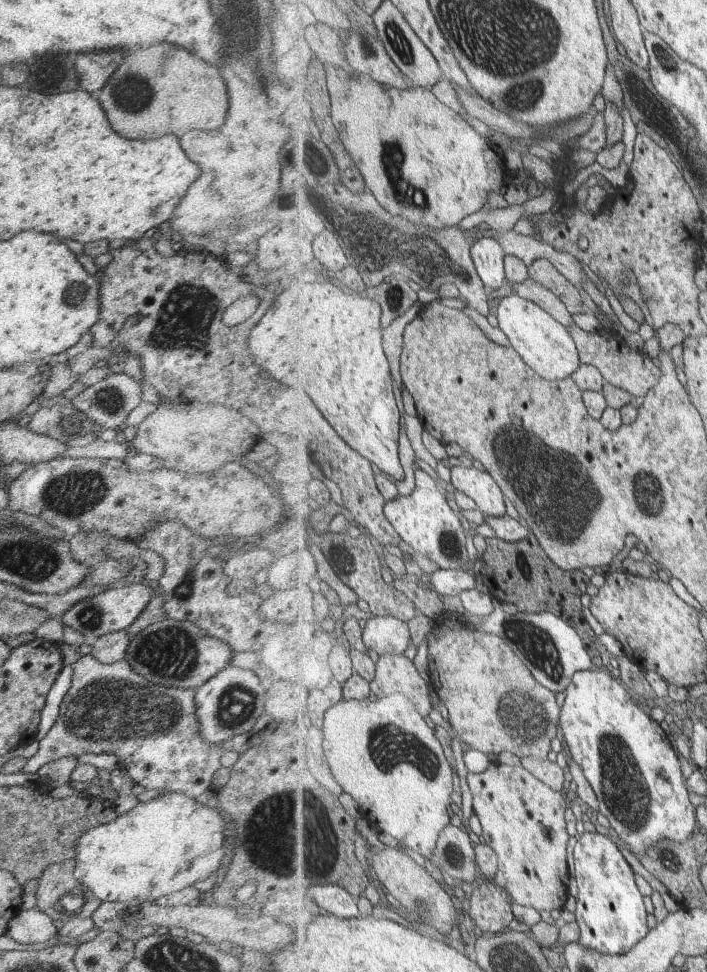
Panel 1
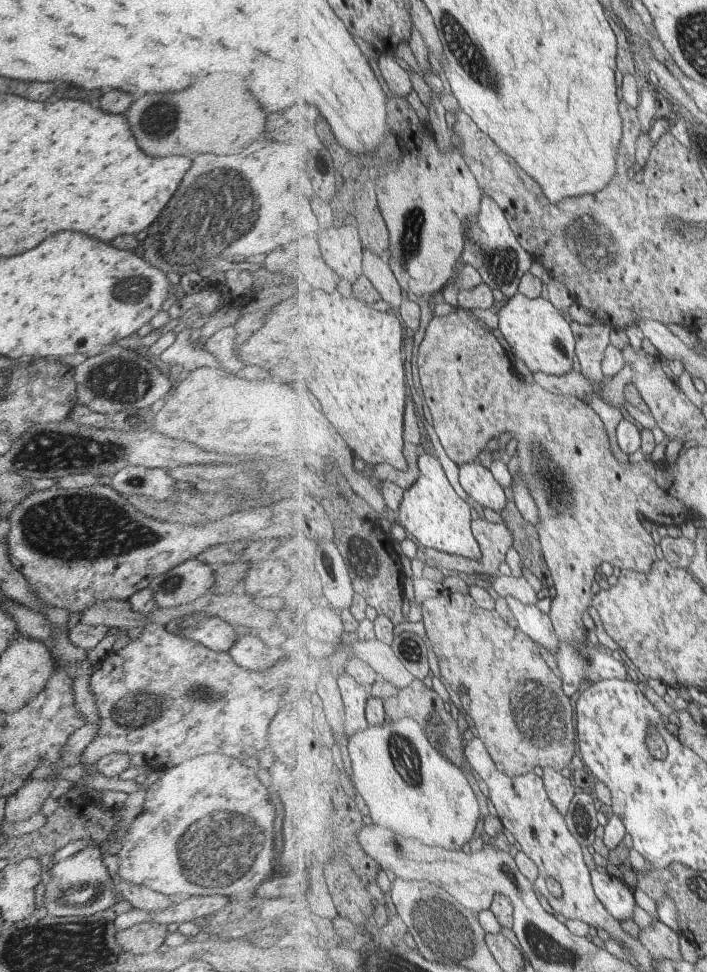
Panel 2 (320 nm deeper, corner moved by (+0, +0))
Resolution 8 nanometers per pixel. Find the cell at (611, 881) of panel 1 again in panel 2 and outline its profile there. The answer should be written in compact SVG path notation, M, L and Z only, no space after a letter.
M596 869L592 871L592 883L601 902L615 918L619 920L631 919L637 902L633 891L625 883Z

